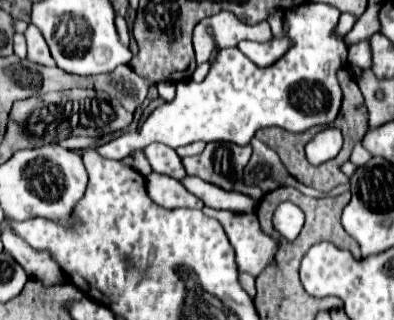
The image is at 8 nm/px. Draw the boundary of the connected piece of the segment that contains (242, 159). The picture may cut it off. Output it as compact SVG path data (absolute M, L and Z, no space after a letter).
M209 142L197 156L181 158L183 168L189 176L197 176L223 190L237 190L259 200L263 196L257 186L245 186L241 174L251 158L251 146L239 146L233 142Z

